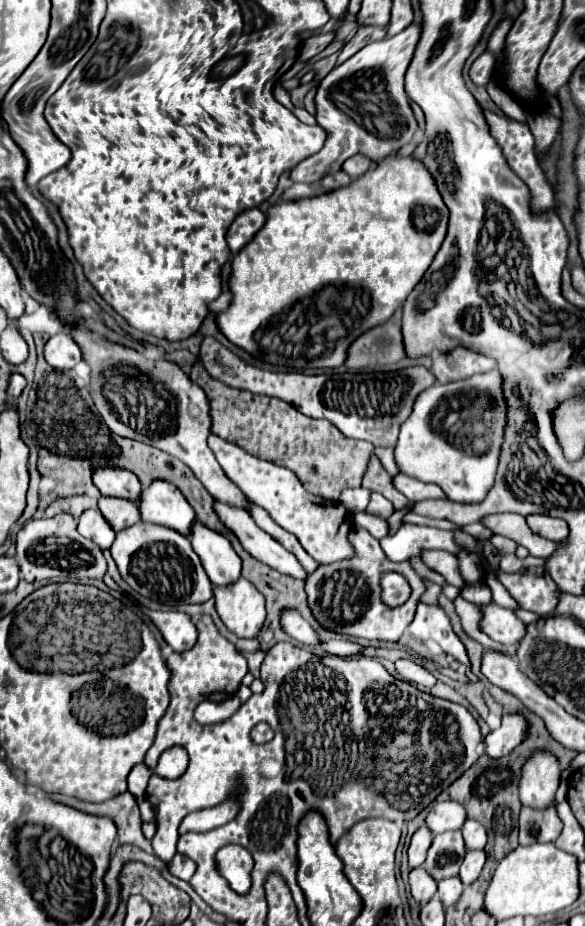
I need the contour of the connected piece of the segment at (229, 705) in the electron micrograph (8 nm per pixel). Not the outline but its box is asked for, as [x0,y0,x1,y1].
[195,701,241,725]

